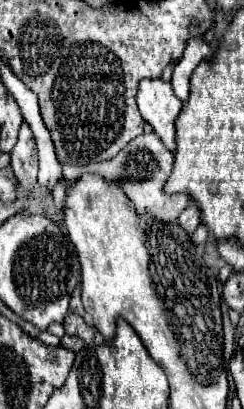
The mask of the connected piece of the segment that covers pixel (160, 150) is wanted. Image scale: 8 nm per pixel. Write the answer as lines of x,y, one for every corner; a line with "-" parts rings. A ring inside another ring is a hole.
152,132
152,134
140,134
138,138
130,140
130,144
126,144
122,148
122,152
118,152
118,156
110,158
110,160
102,160
98,164
86,164
86,166
70,166
70,164
62,164
64,170
64,178
68,180
68,184
74,184
82,174
90,172
90,174
100,174
106,178
106,182
110,184
118,184
126,198
134,202
136,212
140,216
150,216
158,222
176,222
178,216
182,214
182,210
188,206
188,196
184,194
174,194
174,196
166,196
162,192
164,182
168,180
170,172
172,172
172,162
174,156
170,150
166,150
160,142
160,138

